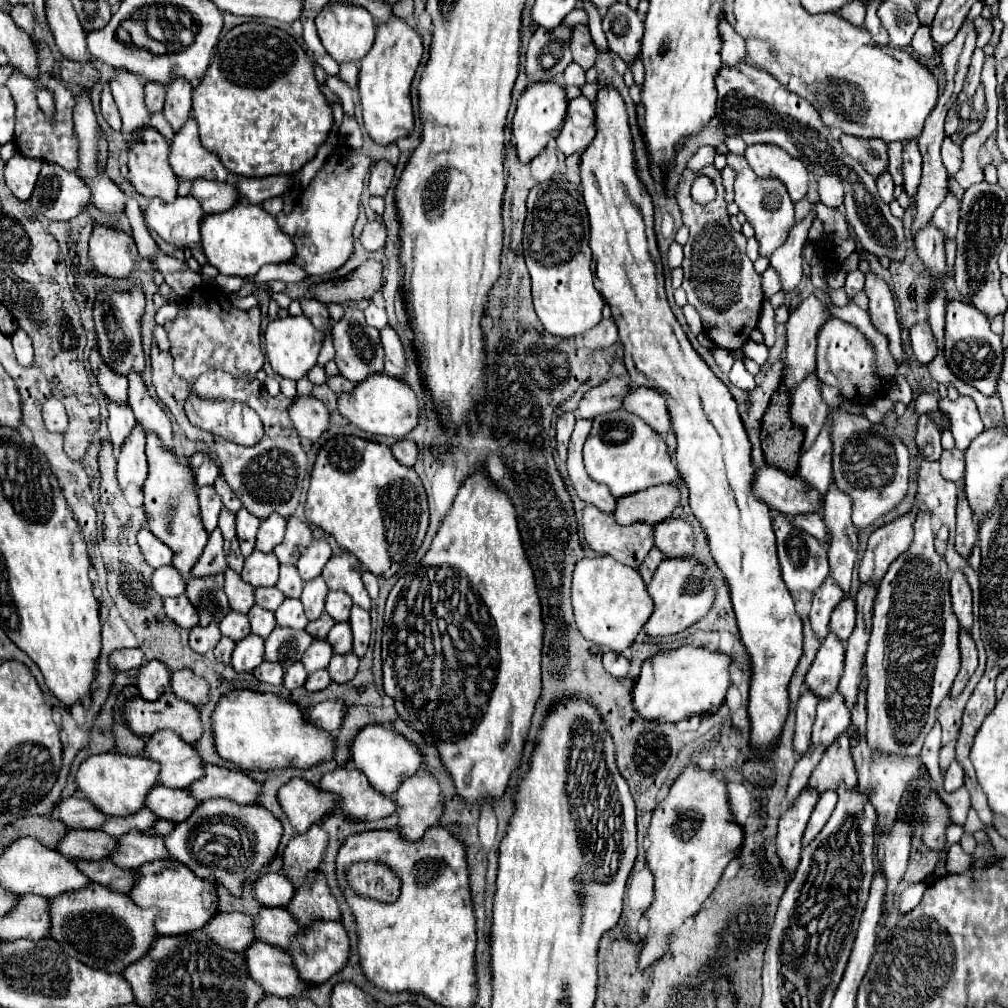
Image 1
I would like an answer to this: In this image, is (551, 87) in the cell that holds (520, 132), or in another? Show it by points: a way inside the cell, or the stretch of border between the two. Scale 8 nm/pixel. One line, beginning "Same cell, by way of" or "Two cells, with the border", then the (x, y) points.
Same cell, by way of (536, 110)

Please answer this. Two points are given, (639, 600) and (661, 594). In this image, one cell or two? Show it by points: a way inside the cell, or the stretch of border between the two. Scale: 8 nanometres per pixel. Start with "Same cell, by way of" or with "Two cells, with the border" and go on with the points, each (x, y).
Two cells, with the border (642, 631), (643, 625), (649, 620), (654, 609), (654, 603), (649, 595), (647, 584)

